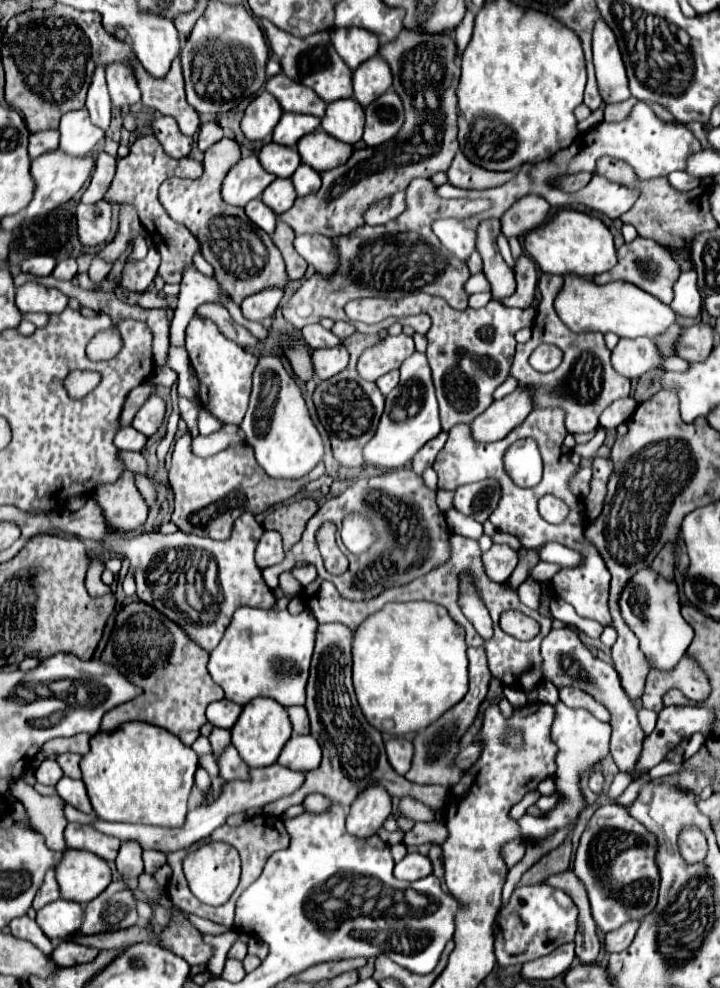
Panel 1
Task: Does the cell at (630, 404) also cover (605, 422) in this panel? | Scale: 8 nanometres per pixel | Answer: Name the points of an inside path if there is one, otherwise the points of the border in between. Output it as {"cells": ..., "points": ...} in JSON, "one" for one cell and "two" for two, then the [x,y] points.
{"cells":"one","points":[[617,414]]}

